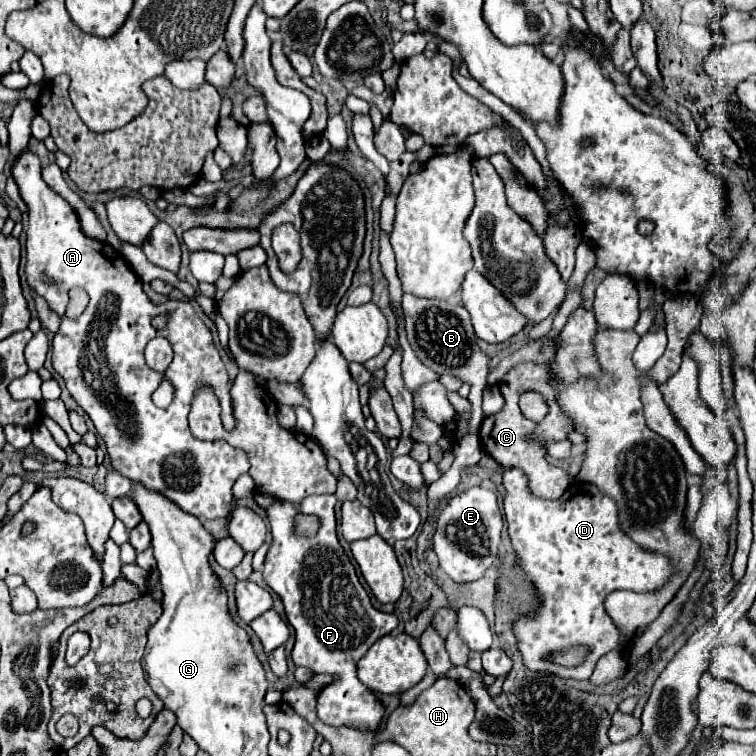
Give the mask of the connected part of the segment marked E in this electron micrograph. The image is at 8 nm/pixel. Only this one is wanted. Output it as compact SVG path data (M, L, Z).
M470 487L468 491L456 495L448 507L440 513L434 533L434 553L440 559L440 569L456 583L476 581L484 571L496 561L502 515L496 503L496 495L482 487Z

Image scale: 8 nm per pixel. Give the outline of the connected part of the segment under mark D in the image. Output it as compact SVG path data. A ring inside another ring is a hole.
M520 469L504 471L504 479L502 479L502 483L504 483L504 487L506 487L506 497L504 497L504 515L506 515L506 521L508 521L508 535L510 535L510 539L512 539L512 545L514 545L514 549L516 549L516 553L518 553L520 567L524 569L528 581L534 581L534 585L538 587L538 593L542 595L542 609L540 609L540 613L534 615L532 619L520 619L520 621L514 623L514 635L516 635L516 639L518 639L518 647L520 647L520 653L522 653L524 665L526 665L528 669L532 669L532 671L546 671L546 673L554 673L554 675L560 675L560 677L588 679L588 677L592 675L592 671L594 671L596 661L598 661L604 653L612 651L612 649L620 643L620 631L618 631L618 627L614 625L614 621L610 619L610 615L608 615L606 609L604 609L604 599L606 599L606 595L608 595L610 591L614 591L614 589L654 591L656 587L662 587L662 585L668 581L670 573L672 573L670 561L668 561L668 557L664 557L664 555L648 553L648 551L640 549L640 547L638 547L630 537L626 537L624 533L620 533L620 531L618 531L618 517L616 517L616 515L618 515L616 503L614 503L610 497L602 495L602 493L600 493L596 487L592 487L592 485L588 487L590 495L568 495L566 501L564 501L564 499L558 499L558 501L554 503L554 501L544 501L544 499L534 497L534 495L528 491L528 487L526 487L526 477L524 477L524 473L522 473ZM570 647L586 647L586 649L588 649L586 659L584 659L580 665L576 665L576 667L564 667L564 665L556 665L556 663L552 663L552 661L546 659L548 653L554 653L554 651L560 651L560 649L566 651L566 649L570 649Z

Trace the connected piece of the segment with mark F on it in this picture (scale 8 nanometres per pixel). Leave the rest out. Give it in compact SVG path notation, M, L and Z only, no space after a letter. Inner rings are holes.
M334 495L306 497L300 511L314 513L322 519L322 527L312 539L292 533L296 507L288 501L274 501L266 507L270 521L272 545L264 561L264 581L284 603L288 623L294 627L294 665L312 669L314 673L336 673L330 685L318 693L318 717L326 725L352 727L358 731L376 731L384 717L384 705L356 677L356 663L366 655L376 639L388 635L398 625L396 615L386 615L372 607L368 593L356 577L354 565L346 557L336 537Z

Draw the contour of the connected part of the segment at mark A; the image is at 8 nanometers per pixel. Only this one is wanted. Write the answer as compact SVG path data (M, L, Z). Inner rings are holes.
M22 153L14 163L12 163L12 175L14 181L20 187L20 195L24 203L28 205L28 239L26 239L26 279L28 285L36 289L38 295L42 295L48 305L62 317L60 329L54 335L52 341L52 365L54 369L62 375L66 381L66 387L74 401L90 415L96 431L106 443L108 455L112 459L112 467L120 471L124 477L128 477L134 483L142 483L146 489L156 491L176 503L182 511L198 517L198 519L222 519L230 511L230 501L232 501L232 485L234 481L248 471L248 459L246 453L228 445L224 439L216 441L200 441L196 439L190 429L188 429L188 411L190 411L190 401L196 385L200 381L206 381L208 385L214 387L216 397L220 399L222 407L222 423L224 429L230 431L234 427L234 417L232 417L232 401L230 401L230 379L226 373L226 367L222 363L222 357L218 349L214 347L212 335L208 327L200 321L200 317L194 313L192 305L188 301L174 301L168 299L160 305L152 303L148 295L142 289L140 279L130 271L126 259L118 249L114 249L108 241L98 241L80 229L78 215L70 207L68 201L64 201L56 191L52 191L40 175L40 161L32 153ZM80 287L88 293L90 303L86 311L78 319L68 319L64 315L66 303L68 303L68 293L70 289ZM160 313L170 313L168 325L158 331L150 325L152 317ZM156 335L162 335L170 341L174 349L174 361L164 373L156 373L148 369L144 361L144 347L150 339ZM162 379L170 379L176 387L176 399L168 409L158 409L152 403L152 393L158 389Z

